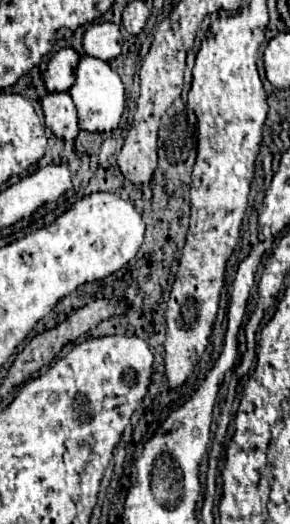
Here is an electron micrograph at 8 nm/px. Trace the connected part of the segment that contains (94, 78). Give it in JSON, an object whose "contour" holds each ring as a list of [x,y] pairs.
{"contour":[[[82,57],[76,69],[76,83],[70,89],[70,95],[74,99],[74,105],[78,109],[78,125],[84,131],[112,131],[118,127],[120,117],[124,113],[126,101],[124,101],[124,85],[118,77],[118,73],[114,73],[110,69],[110,65],[102,59],[94,59],[94,57]]]}

